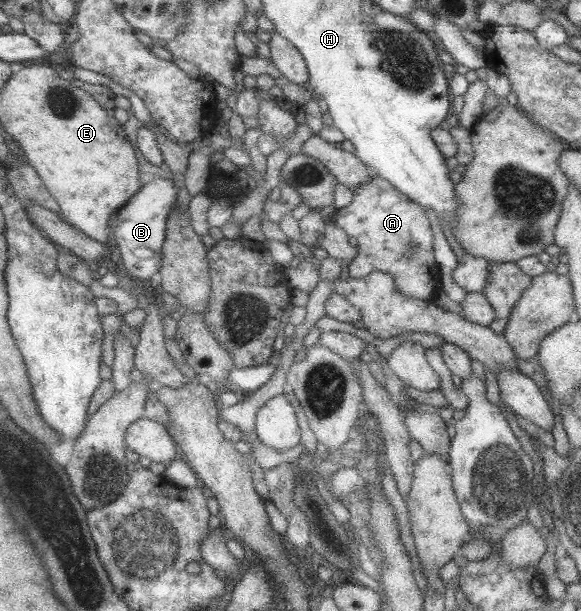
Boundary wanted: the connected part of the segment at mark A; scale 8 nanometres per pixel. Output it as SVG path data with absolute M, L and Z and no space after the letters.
M375 174L367 185L359 185L352 191L351 203L333 212L333 224L348 238L357 240L355 258L348 261L349 276L361 278L371 271L381 270L395 282L399 293L432 301L440 289L434 261L433 233L426 211Z

